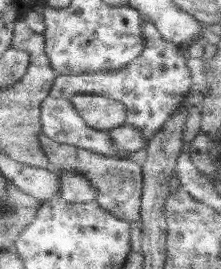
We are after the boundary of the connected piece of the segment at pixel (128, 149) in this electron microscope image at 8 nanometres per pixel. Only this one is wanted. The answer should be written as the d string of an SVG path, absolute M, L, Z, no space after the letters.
M123 124L121 127L114 127L108 131L110 140L119 157L128 157L139 164L142 164L146 157L147 143L142 137L142 133L132 127L132 125Z

